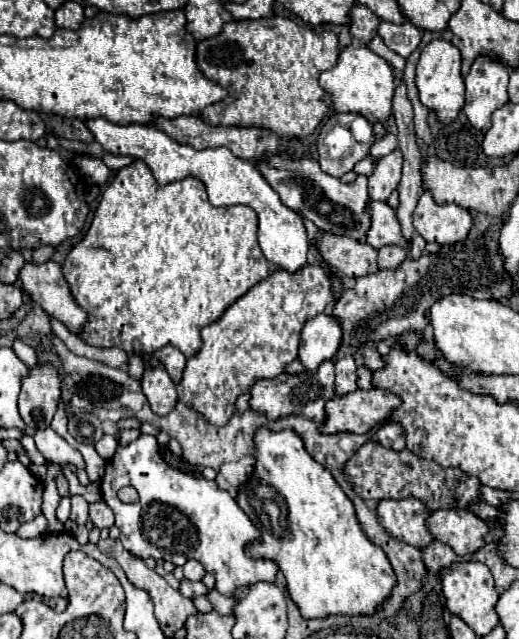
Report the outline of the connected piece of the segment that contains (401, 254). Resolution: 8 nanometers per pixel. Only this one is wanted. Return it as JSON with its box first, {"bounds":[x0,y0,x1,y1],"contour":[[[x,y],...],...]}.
{"bounds":[377,245,407,269],"contour":[[[387,245],[379,249],[377,263],[381,269],[397,269],[405,259],[407,259],[407,249],[397,245]]]}

